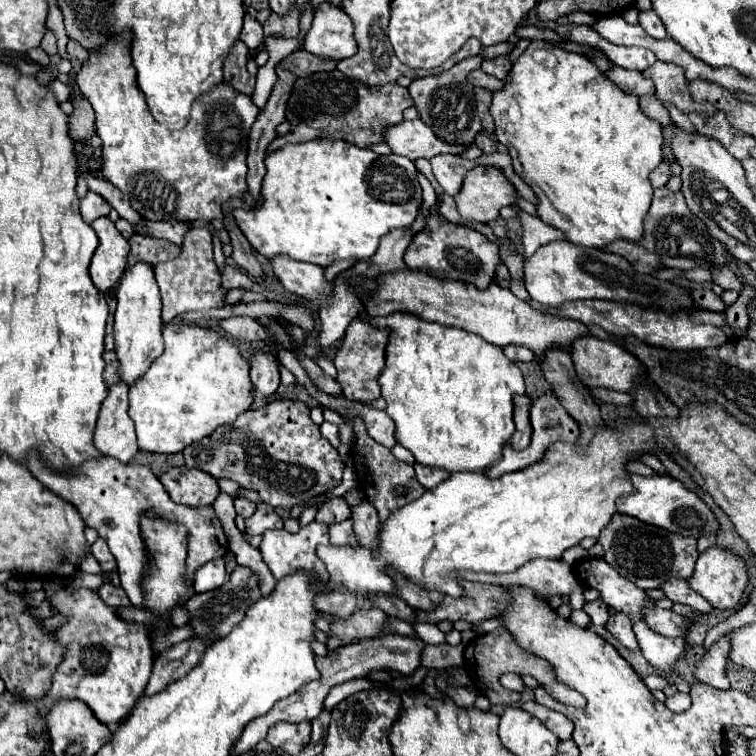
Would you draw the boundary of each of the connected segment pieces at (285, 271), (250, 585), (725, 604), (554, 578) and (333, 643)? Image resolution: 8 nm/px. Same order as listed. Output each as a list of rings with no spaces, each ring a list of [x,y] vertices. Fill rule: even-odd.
[[[274,255],[270,263],[274,275],[288,293],[296,293],[300,297],[316,301],[320,307],[328,303],[332,283],[324,281],[324,273],[320,265],[300,263],[296,259],[288,259],[288,255]]]
[[[238,565],[228,583],[224,583],[222,587],[208,591],[208,593],[196,593],[192,599],[188,599],[188,603],[184,605],[188,609],[188,613],[192,615],[192,621],[188,623],[194,629],[194,637],[212,637],[212,635],[228,635],[228,631],[232,631],[232,627],[236,627],[236,623],[240,623],[240,619],[244,619],[246,609],[252,607],[252,603],[256,603],[256,599],[260,599],[260,579],[258,575],[253,573],[248,567]]]
[[[712,547],[712,549],[704,551],[698,557],[694,573],[692,573],[692,579],[686,579],[686,581],[714,609],[732,609],[732,607],[738,605],[738,601],[740,601],[740,597],[742,597],[742,593],[744,593],[744,589],[748,585],[748,575],[746,575],[746,567],[744,567],[742,557],[736,557],[730,551]]]
[[[534,559],[532,563],[526,563],[524,567],[520,567],[520,571],[514,571],[514,573],[505,574],[489,574],[489,573],[475,573],[470,571],[463,571],[460,573],[462,579],[468,581],[480,581],[480,583],[498,584],[504,587],[511,587],[512,585],[524,585],[524,587],[530,587],[534,589],[538,595],[550,599],[552,595],[564,595],[570,599],[572,603],[572,609],[582,609],[584,607],[584,587],[582,583],[578,581],[572,565],[568,565],[566,561],[562,559]]]
[[[374,605],[364,607],[364,611],[356,609],[346,619],[334,615],[334,621],[330,623],[330,635],[326,635],[328,637],[326,647],[336,649],[336,647],[342,647],[342,645],[348,645],[352,639],[378,637],[384,621],[386,621],[384,611],[380,611]]]

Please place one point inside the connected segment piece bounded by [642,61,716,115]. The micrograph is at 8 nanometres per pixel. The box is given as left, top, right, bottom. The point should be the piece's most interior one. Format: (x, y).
(671, 85)

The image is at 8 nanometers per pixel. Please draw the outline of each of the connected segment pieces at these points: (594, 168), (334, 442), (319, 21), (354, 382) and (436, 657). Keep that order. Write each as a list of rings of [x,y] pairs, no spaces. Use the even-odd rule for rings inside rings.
[[[530,41],[528,49],[518,57],[518,61],[512,65],[506,81],[504,81],[504,89],[500,91],[494,91],[492,93],[492,103],[490,103],[490,115],[494,117],[494,139],[500,143],[500,145],[506,145],[510,157],[512,157],[512,163],[514,163],[514,171],[524,179],[524,183],[528,183],[532,187],[532,191],[536,193],[538,197],[538,215],[544,223],[552,225],[552,227],[558,227],[566,233],[566,239],[574,245],[584,245],[584,247],[604,247],[616,239],[626,239],[626,241],[640,241],[642,239],[642,233],[644,233],[644,217],[650,209],[650,201],[652,201],[652,185],[648,181],[648,175],[662,163],[662,127],[660,123],[656,123],[654,119],[648,119],[642,111],[640,111],[640,105],[638,105],[638,97],[636,95],[628,95],[624,91],[620,91],[620,87],[616,87],[604,73],[598,71],[598,67],[584,55],[578,55],[578,53],[570,53],[570,51],[564,51],[556,45],[542,45],[544,49],[550,49],[556,59],[558,59],[558,65],[556,67],[544,67],[540,63],[536,63],[532,59],[532,51],[538,49],[538,43],[544,43],[544,41]]]
[[[324,421],[324,423],[320,425],[320,433],[324,435],[324,439],[330,441],[332,447],[338,447],[338,445],[340,445],[340,435],[338,435],[338,427],[336,427],[336,425]]]
[[[328,3],[320,5],[312,29],[304,39],[304,49],[320,59],[340,61],[352,57],[358,47],[352,37],[352,21],[340,7],[332,7]]]
[[[354,319],[344,335],[340,349],[334,355],[334,365],[338,369],[336,381],[342,387],[342,395],[350,401],[372,401],[380,397],[378,377],[384,371],[384,347],[388,341],[388,331],[374,329],[368,321]]]
[[[464,643],[460,645],[426,645],[422,655],[422,665],[428,669],[448,669],[448,667],[462,667],[464,665]]]

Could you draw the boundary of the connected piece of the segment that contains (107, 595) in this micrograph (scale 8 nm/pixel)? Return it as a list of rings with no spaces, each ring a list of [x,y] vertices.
[[[110,583],[102,585],[102,587],[98,589],[98,595],[102,597],[104,603],[108,603],[108,605],[112,605],[112,607],[130,607],[128,595],[124,595],[124,591],[122,591],[120,587],[114,587],[114,585],[110,585]]]

